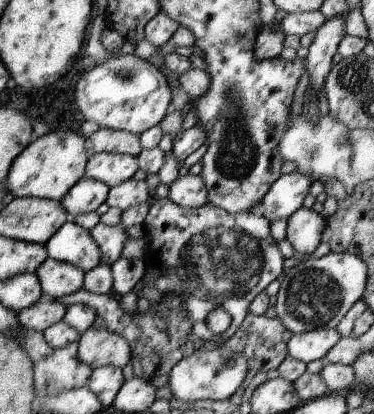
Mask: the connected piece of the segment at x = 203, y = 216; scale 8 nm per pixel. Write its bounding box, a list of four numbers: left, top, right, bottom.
[141,197,284,343]

